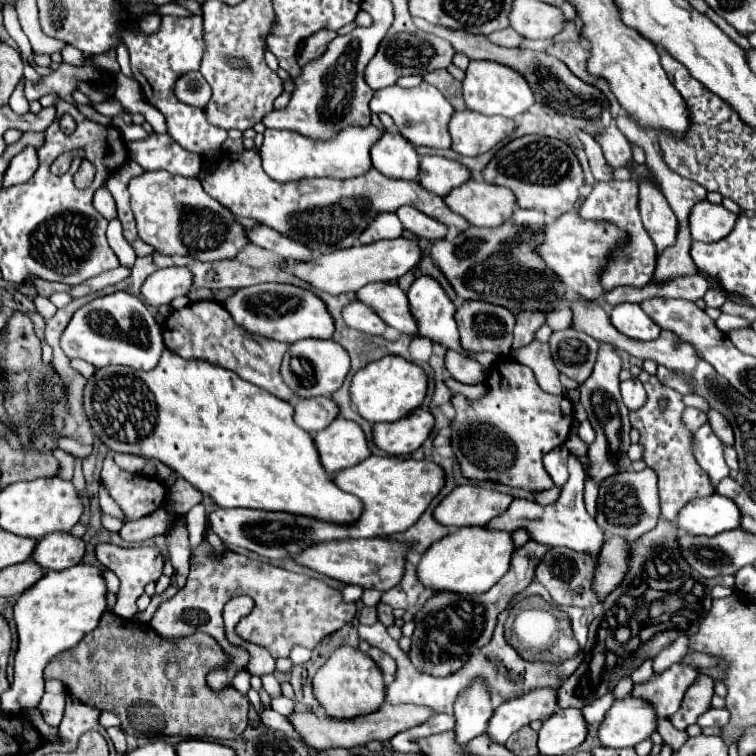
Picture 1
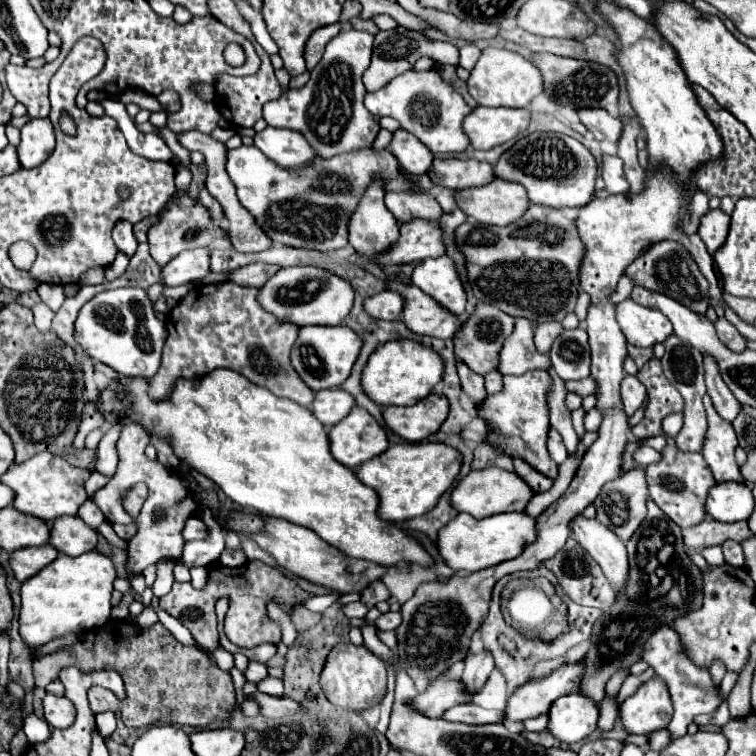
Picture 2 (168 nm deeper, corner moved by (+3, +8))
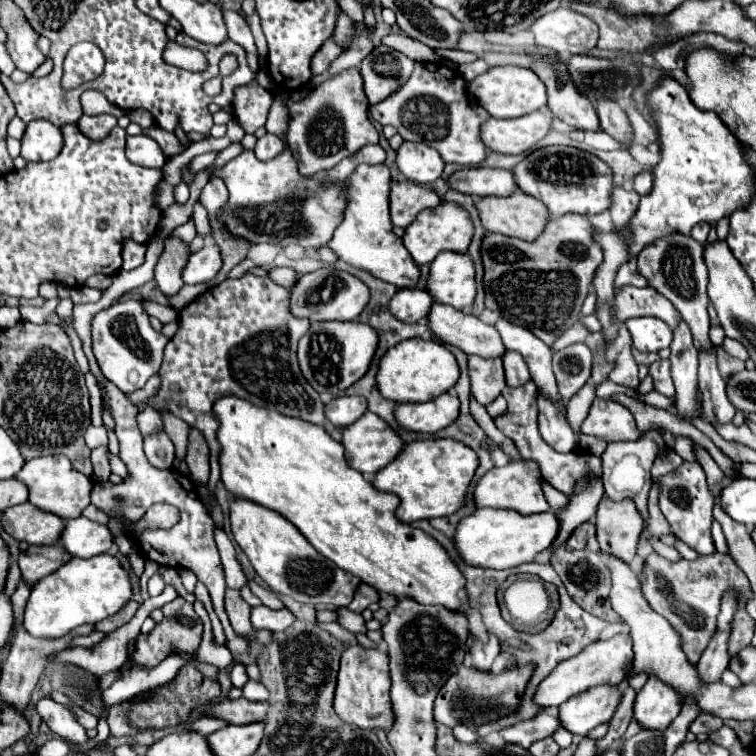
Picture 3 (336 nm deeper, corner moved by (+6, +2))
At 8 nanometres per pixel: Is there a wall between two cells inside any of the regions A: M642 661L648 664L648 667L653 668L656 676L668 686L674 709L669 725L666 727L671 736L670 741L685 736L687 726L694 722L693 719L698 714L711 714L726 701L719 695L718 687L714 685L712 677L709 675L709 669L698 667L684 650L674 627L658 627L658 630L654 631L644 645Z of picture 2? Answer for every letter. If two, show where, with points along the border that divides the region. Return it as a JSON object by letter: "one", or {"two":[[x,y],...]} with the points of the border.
{"A":"one"}

